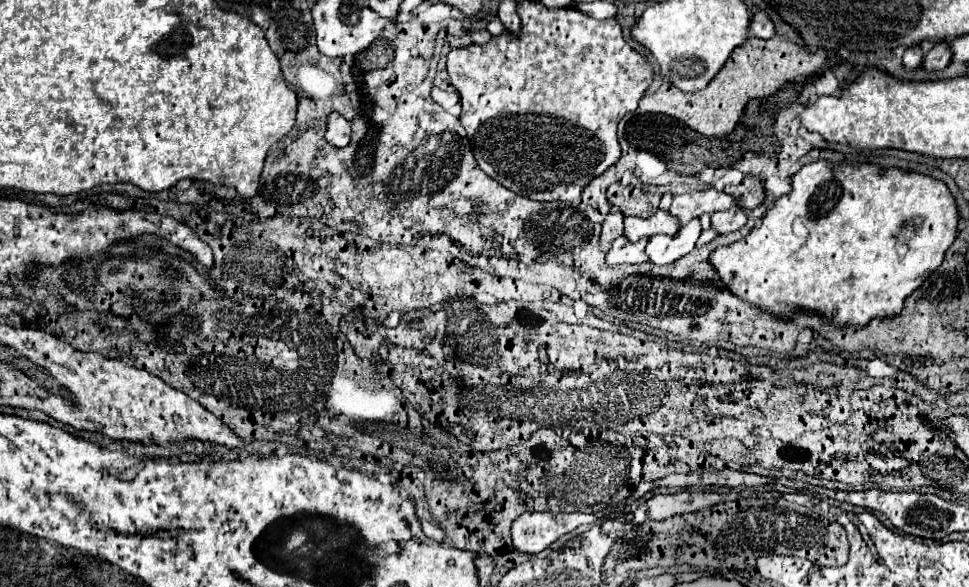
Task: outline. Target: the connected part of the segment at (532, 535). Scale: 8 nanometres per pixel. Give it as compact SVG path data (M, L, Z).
M533 512L521 514L513 522L513 548L521 554L539 554L559 536L575 530L583 524L593 524L598 513L553 514L553 512Z

